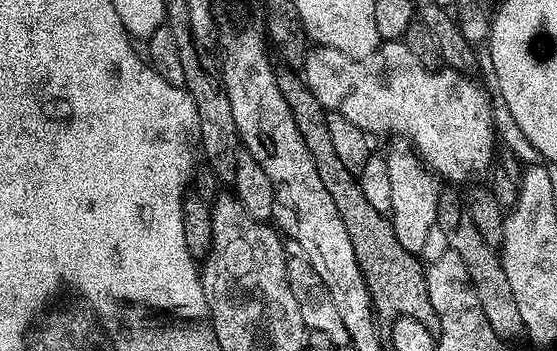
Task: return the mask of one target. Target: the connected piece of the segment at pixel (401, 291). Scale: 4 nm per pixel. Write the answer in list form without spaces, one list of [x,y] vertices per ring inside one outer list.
[[[282,68],[277,74],[279,91],[283,91],[283,99],[287,99],[287,107],[291,107],[291,115],[295,118],[295,127],[299,127],[299,135],[303,135],[303,143],[307,143],[307,151],[311,154],[311,163],[315,163],[315,171],[323,187],[331,191],[331,199],[335,199],[335,208],[339,211],[339,219],[343,219],[343,227],[347,227],[347,236],[351,239],[351,247],[355,250],[355,259],[359,259],[359,269],[363,271],[363,279],[369,288],[373,300],[373,312],[382,322],[389,323],[398,317],[415,319],[422,323],[433,334],[441,331],[439,315],[435,307],[431,307],[431,295],[427,291],[425,278],[426,266],[422,258],[409,253],[395,239],[392,220],[386,214],[375,211],[361,190],[361,182],[339,160],[331,135],[327,132],[326,110],[311,95],[304,80],[294,70]]]

